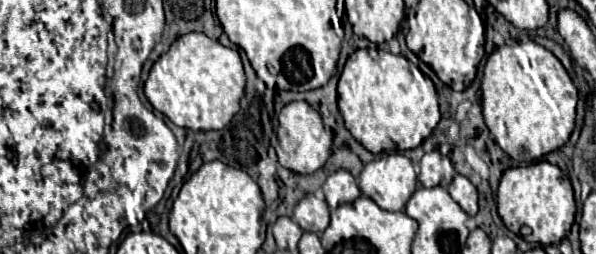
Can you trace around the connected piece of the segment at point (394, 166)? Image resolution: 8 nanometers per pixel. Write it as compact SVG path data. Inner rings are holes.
M384 153L364 165L358 187L384 211L404 211L406 199L416 191L418 177L404 155Z

